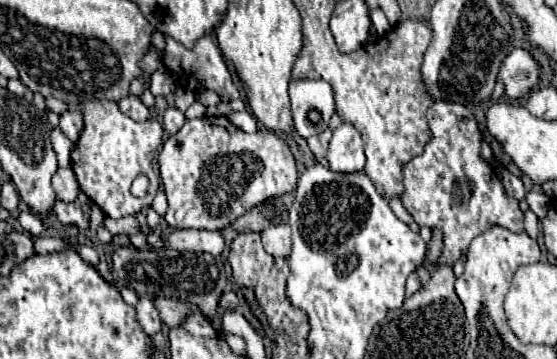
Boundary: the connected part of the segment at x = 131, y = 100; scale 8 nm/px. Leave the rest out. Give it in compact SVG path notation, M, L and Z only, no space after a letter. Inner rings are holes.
M125 96L125 98L121 98L119 100L119 108L121 108L121 112L125 112L133 120L147 120L151 116L149 108L141 102L139 96Z

